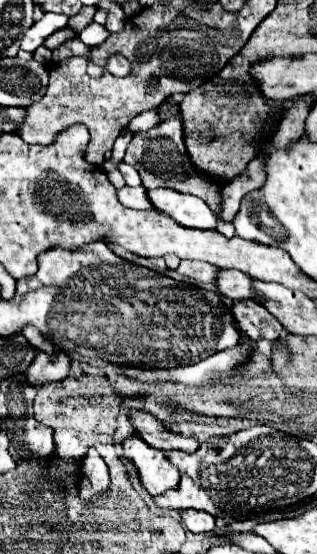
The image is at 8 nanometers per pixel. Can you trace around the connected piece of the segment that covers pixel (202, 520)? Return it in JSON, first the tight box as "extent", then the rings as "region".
{"extent":[182,509,216,533],"region":[[[186,509],[186,511],[182,511],[182,523],[192,533],[208,533],[208,531],[214,531],[216,529],[214,517],[208,515],[206,511]]]}

